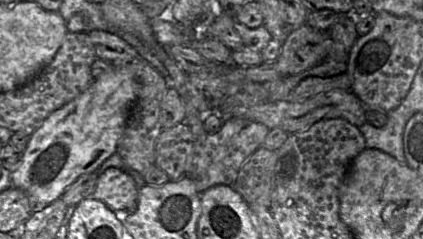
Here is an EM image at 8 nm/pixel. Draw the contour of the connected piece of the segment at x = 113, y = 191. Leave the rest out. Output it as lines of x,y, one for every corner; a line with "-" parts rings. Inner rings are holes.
110,167
99,174
92,197
105,203
112,211
121,211
138,201
138,194
139,188
127,171

